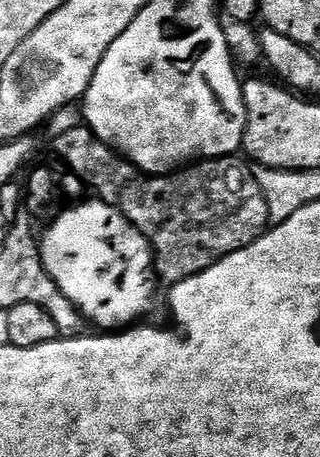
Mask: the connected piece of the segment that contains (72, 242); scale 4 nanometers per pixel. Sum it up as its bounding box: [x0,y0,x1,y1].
[39,200,147,329]

